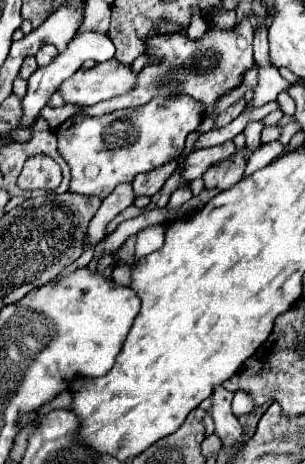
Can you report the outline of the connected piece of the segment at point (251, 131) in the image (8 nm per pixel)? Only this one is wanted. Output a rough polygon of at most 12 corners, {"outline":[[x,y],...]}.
{"outline":[[250,123],[244,129],[248,157],[262,145],[262,123]]}

